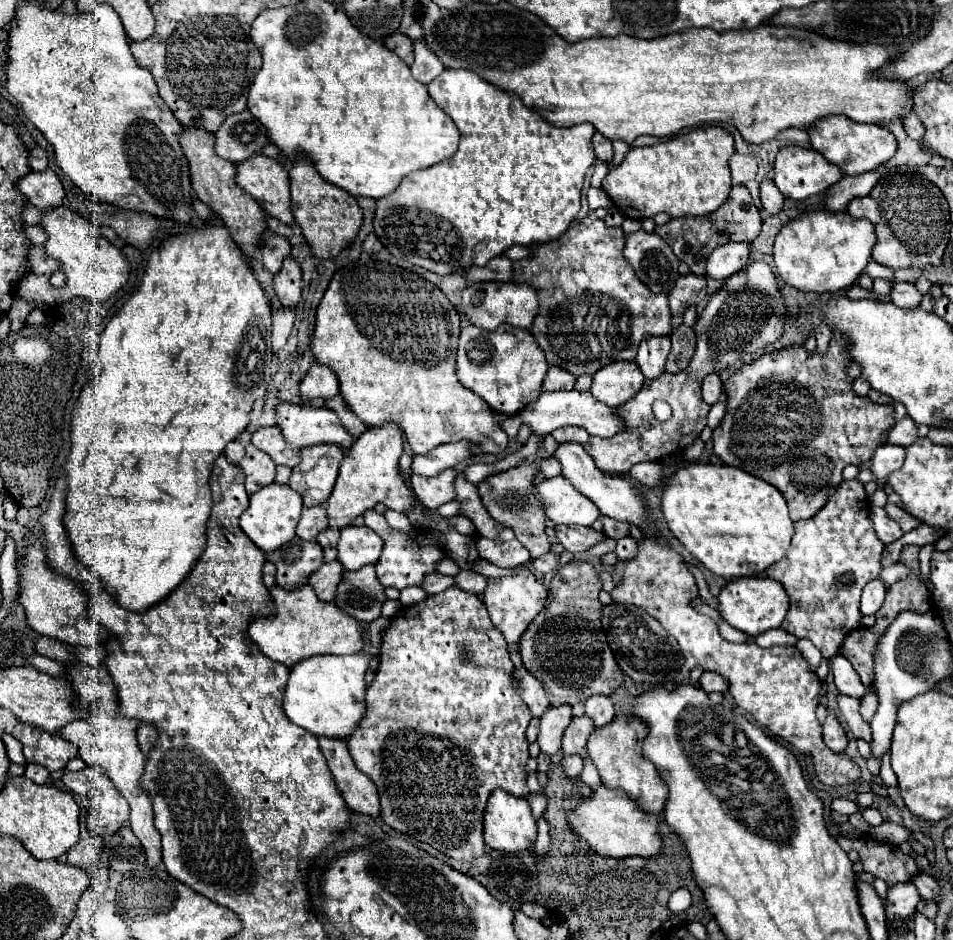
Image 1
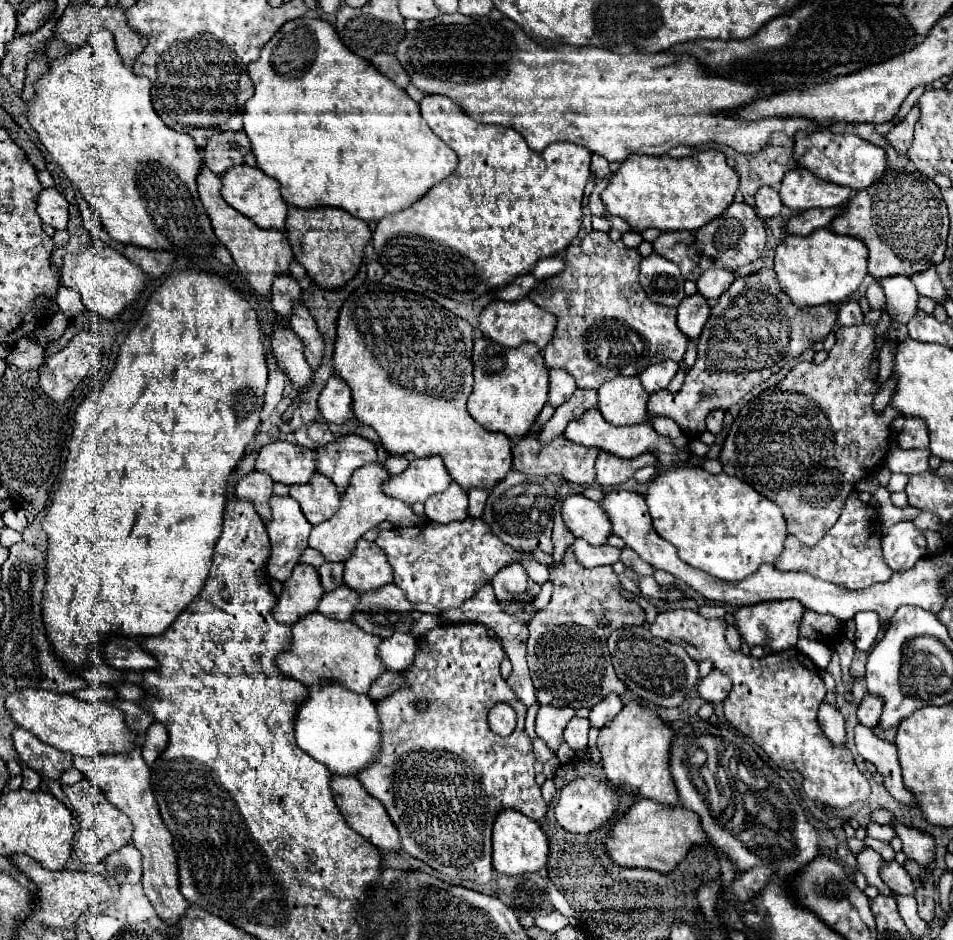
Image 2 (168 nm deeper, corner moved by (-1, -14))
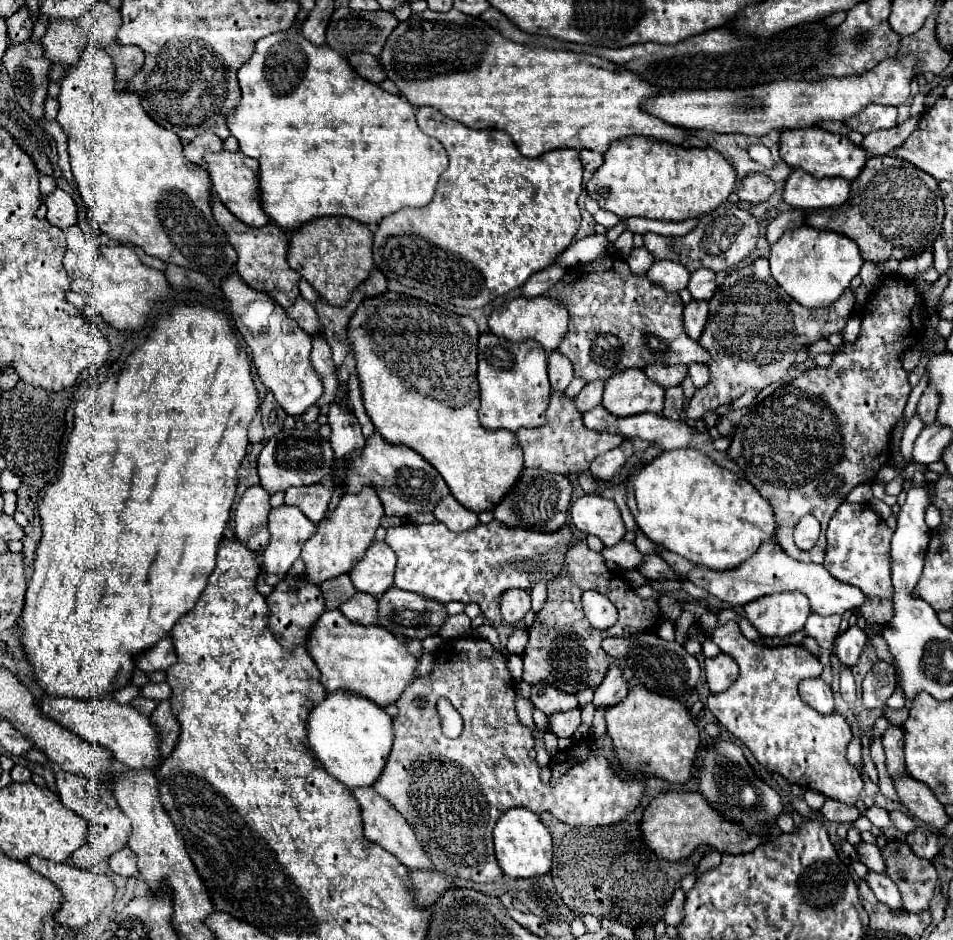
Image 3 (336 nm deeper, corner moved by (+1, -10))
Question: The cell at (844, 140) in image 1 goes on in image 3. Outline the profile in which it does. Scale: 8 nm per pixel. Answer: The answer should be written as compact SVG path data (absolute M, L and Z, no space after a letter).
M821 128L783 130L779 134L779 154L787 166L801 168L815 178L841 176L847 180L855 180L857 172L861 172L861 168L865 166L865 160L867 160L867 152L861 146L855 146L845 136L831 134L831 132L821 130Z

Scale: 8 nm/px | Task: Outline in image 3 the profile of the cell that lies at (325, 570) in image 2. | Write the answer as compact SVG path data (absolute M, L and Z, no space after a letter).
M347 574L339 576L337 580L329 580L329 582L321 584L319 588L323 592L327 610L337 610L343 602L353 598L353 594L357 592L357 588L353 586L353 582L351 582L351 578Z

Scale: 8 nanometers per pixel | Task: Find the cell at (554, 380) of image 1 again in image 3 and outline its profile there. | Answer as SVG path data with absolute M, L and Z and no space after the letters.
M557 350L549 354L549 380L551 380L551 390L565 392L569 382L573 380L573 364L569 358L559 354Z

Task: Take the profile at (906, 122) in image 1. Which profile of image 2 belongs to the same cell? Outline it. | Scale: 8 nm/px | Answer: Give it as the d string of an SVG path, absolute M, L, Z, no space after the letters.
M913 106L911 112L901 120L897 122L891 132L887 134L887 140L895 146L895 150L899 150L901 154L905 154L909 148L911 148L911 142L913 142L913 126L915 122L919 120L919 108Z

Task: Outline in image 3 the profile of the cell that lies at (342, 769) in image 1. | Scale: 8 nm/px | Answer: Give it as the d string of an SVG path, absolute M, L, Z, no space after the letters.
M357 788L357 792L353 792L353 796L357 798L357 802L361 806L367 840L371 840L371 842L379 844L381 848L385 848L387 852L391 852L403 866L407 866L411 870L435 870L429 854L417 840L415 830L407 824L407 820L403 820L403 816L393 806L387 804L387 800L383 796L373 792L373 788Z

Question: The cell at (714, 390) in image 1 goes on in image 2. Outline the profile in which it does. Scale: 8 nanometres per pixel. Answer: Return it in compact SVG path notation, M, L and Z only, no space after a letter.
M725 410L709 412L709 416L707 416L707 430L717 434L723 428L723 416L725 416Z

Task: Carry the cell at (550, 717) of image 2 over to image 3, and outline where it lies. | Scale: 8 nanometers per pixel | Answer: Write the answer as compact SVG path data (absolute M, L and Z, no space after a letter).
M535 684L531 688L531 702L535 704L535 708L543 710L545 714L549 712L565 712L569 708L577 708L579 700L575 694L567 694L557 690L551 684Z

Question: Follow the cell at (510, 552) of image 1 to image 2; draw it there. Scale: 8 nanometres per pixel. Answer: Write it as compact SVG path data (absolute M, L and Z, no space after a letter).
M517 562L503 566L495 574L495 578L493 578L493 590L495 590L495 596L497 596L497 600L501 604L503 602L509 602L511 600L511 594L525 592L527 590L527 584L529 584L527 572Z

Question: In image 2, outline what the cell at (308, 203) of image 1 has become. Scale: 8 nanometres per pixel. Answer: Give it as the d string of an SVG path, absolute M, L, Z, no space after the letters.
M291 206L287 214L287 238L293 248L295 260L299 260L311 280L321 288L339 288L351 280L363 260L363 248L371 238L367 222L351 216L341 208L317 206L317 208L297 208Z

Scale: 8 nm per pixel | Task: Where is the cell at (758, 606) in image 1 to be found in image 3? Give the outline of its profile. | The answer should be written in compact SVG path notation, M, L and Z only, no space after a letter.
M801 592L769 594L745 606L745 616L763 636L785 638L801 630L809 614L809 600Z

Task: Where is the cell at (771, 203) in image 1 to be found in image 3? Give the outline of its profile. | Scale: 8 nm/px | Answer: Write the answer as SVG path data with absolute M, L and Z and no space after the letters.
M753 172L747 174L739 188L737 188L737 196L739 200L751 202L751 204L759 204L769 200L769 196L775 192L775 182L769 176L763 176L761 172Z

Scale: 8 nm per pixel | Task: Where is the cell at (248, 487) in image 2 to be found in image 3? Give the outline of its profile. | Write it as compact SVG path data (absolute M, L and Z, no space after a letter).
M261 486L247 488L235 510L235 536L253 552L263 552L269 544L269 510L269 494Z

